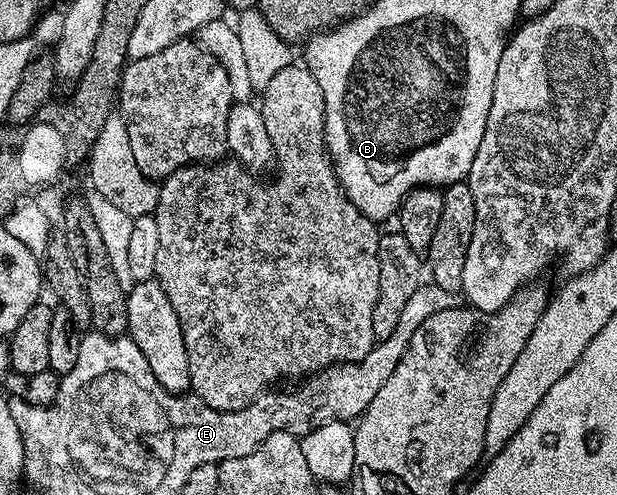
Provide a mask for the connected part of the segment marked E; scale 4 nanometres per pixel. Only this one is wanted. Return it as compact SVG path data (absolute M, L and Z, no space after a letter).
M431 280L425 281L418 288L414 288L414 296L410 296L406 308L402 308L402 316L394 332L379 339L371 352L360 362L340 362L316 374L307 375L297 385L301 385L297 390L280 390L277 394L261 392L242 410L215 410L206 405L201 398L166 392L166 388L162 388L162 384L154 380L150 364L140 364L136 368L138 372L130 380L152 396L160 414L166 420L172 438L170 460L166 462L164 470L194 472L194 468L202 464L219 464L226 459L241 458L252 454L262 444L262 440L266 440L266 436L270 436L276 430L303 436L327 422L359 419L370 404L370 400L378 396L378 388L386 384L390 372L398 368L398 360L402 360L410 344L410 336L418 332L418 324L422 324L426 316L434 316L434 312L446 312L446 308L458 308L461 304L462 298L459 293L446 292L446 288L438 288L438 284Z

